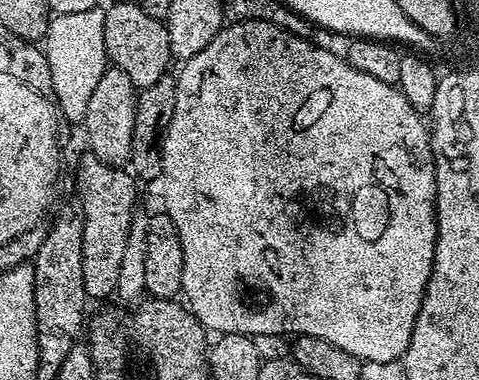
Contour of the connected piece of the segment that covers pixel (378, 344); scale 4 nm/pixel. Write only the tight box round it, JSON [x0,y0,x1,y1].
[162,21,436,363]

